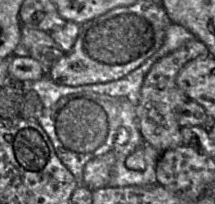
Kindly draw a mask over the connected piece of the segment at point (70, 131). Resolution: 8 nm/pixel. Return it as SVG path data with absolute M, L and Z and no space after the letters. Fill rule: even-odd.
M171 23L166 30L161 47L138 68L125 77L106 83L87 84L81 86L66 86L55 83L48 75L30 82L30 88L34 90L43 103L42 115L37 122L48 135L54 150L61 162L75 176L77 182L83 182L83 170L85 164L91 159L105 153L113 153L115 163L111 172L108 186L124 187L132 185L152 185L156 182L156 170L154 165L146 165L141 157L136 157L134 152L144 143L137 119L137 107L140 99L140 91L146 74L151 67L162 57L179 48L183 43L195 38L185 27Z

